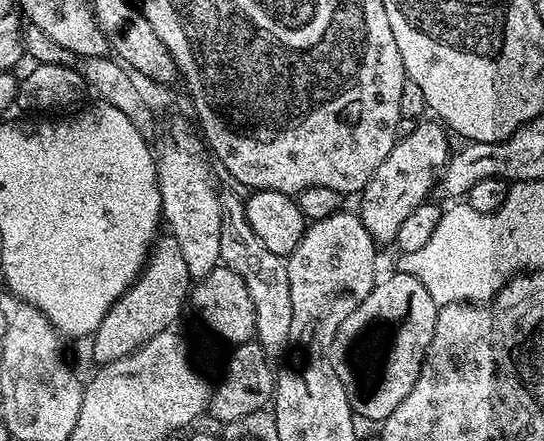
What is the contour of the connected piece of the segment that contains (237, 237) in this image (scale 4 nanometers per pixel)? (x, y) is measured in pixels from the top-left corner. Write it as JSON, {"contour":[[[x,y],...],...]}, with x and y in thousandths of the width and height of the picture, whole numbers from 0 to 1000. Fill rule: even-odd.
{"contour":[[[412,438],[406,456],[404,596],[450,637],[469,703],[471,773],[482,785],[498,830],[515,832],[533,798],[535,673],[528,639],[526,592],[487,562],[456,503],[452,460]]]}

